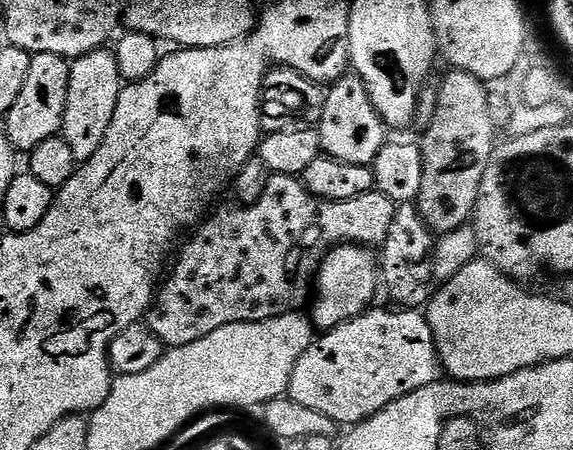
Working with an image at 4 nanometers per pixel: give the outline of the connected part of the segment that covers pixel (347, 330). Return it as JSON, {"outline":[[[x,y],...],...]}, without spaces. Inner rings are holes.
{"outline":[[[370,309],[318,334],[291,373],[288,398],[331,417],[338,425],[356,425],[387,405],[438,382],[443,368],[428,318],[417,309]]]}

